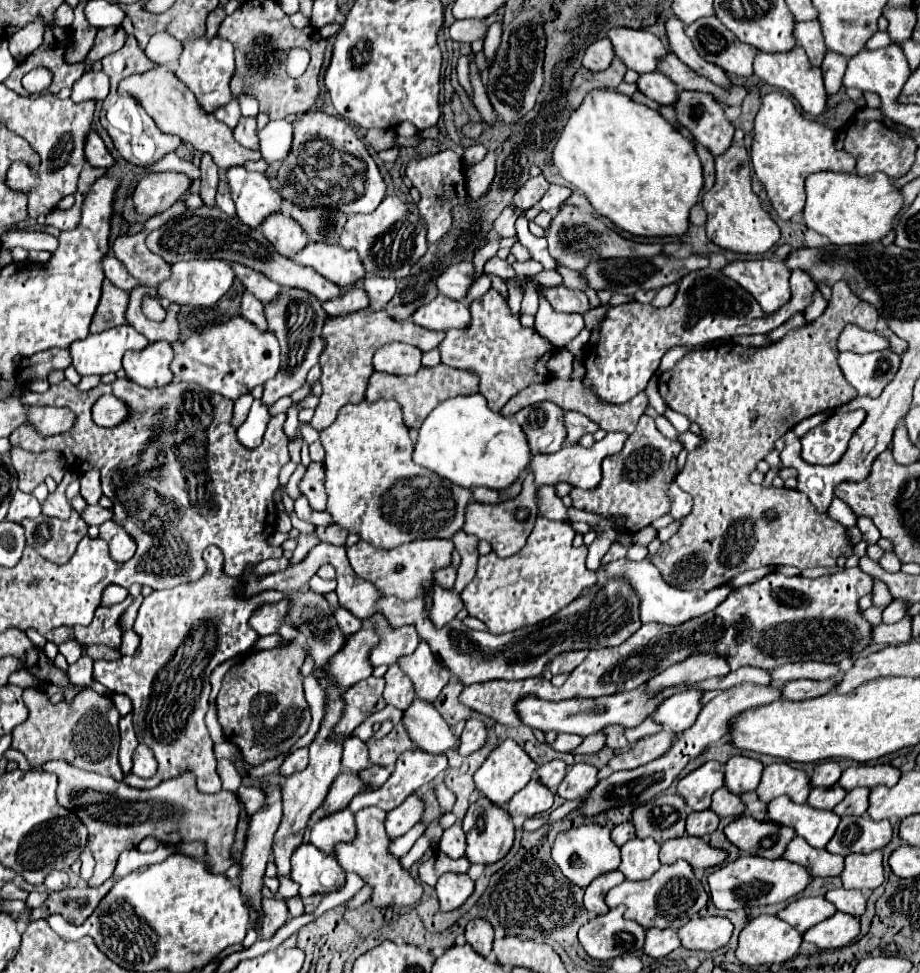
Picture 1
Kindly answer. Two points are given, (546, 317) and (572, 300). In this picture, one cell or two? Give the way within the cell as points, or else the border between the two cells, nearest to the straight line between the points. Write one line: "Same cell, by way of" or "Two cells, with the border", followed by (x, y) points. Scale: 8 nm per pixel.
Two cells, with the border (544, 296), (547, 297), (547, 300), (550, 302), (550, 305), (552, 306), (552, 309), (554, 309), (554, 311), (560, 313), (583, 314)

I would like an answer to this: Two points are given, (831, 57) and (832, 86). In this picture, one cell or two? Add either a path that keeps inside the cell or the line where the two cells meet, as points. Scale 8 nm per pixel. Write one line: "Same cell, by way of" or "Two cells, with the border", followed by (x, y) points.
Same cell, by way of (839, 72)

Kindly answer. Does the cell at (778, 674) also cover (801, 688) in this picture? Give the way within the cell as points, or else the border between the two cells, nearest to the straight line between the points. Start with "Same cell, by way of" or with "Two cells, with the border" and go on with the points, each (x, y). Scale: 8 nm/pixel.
Two cells, with the border (779, 685), (786, 684), (788, 681), (795, 681), (796, 679), (826, 680), (836, 677), (836, 675), (841, 673)

